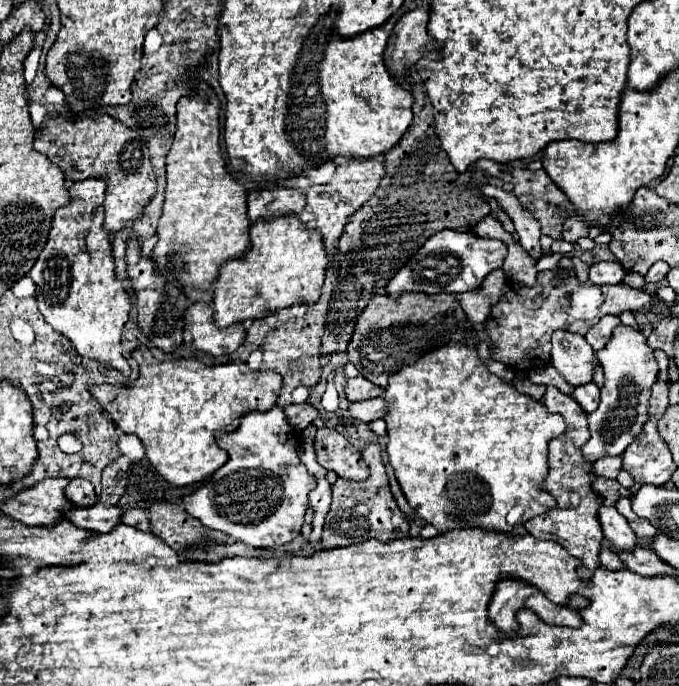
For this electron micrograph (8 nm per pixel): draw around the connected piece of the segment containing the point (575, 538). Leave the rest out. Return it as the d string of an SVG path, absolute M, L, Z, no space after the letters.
M546 386L546 394L544 394L542 402L550 412L558 412L566 420L566 432L562 436L550 440L550 454L548 454L550 474L542 484L542 488L548 490L558 500L558 506L550 512L544 512L544 514L528 520L524 524L524 528L526 528L526 532L534 534L536 538L558 540L558 544L562 544L568 550L568 554L582 560L582 566L578 568L578 576L584 582L590 582L588 578L592 578L594 570L602 566L598 560L598 554L602 548L604 534L602 534L602 526L598 522L598 508L602 506L602 500L598 498L598 494L594 494L594 490L590 490L590 482L594 482L594 478L598 478L598 476L592 472L594 464L586 462L584 454L580 452L580 446L584 446L590 438L586 412L572 396L560 392L554 386Z

